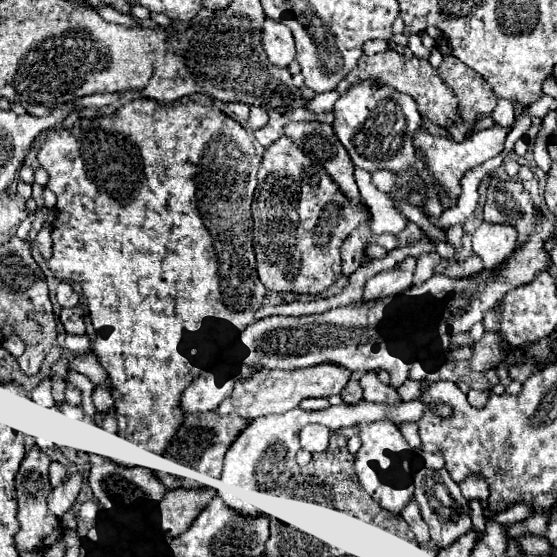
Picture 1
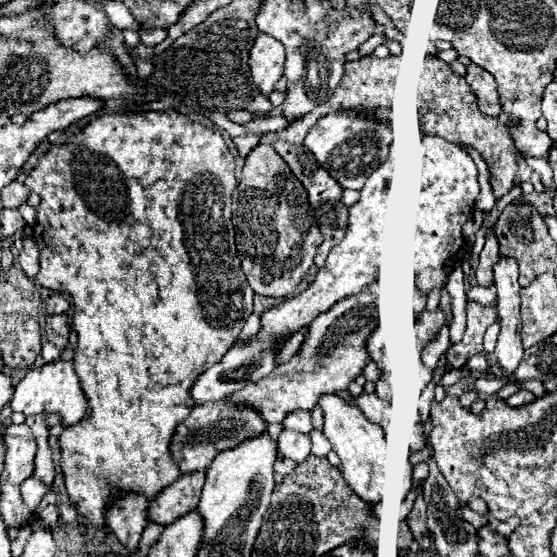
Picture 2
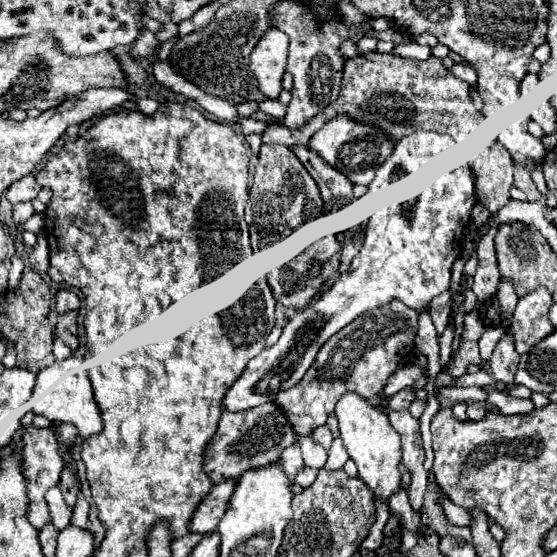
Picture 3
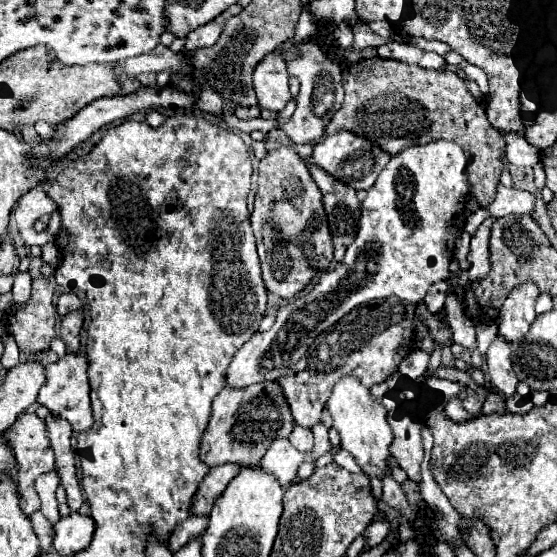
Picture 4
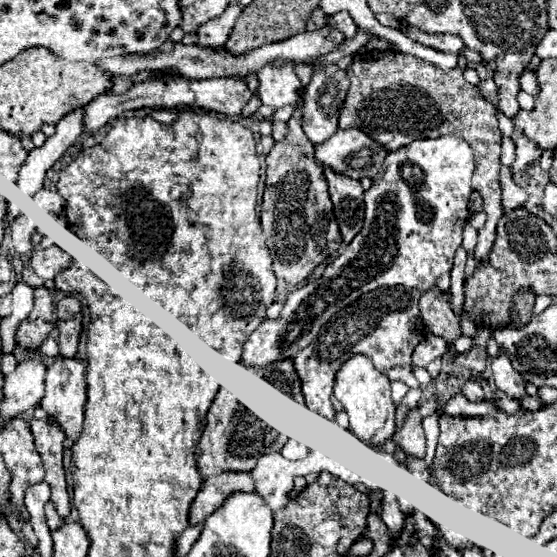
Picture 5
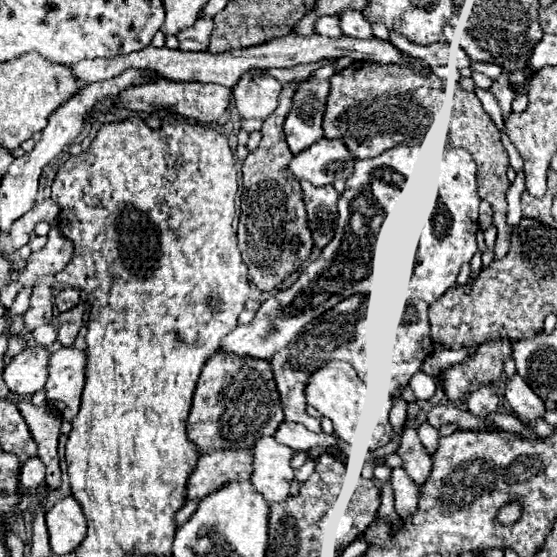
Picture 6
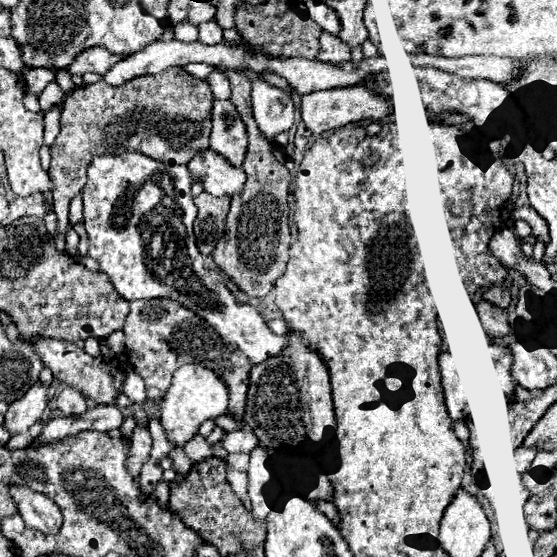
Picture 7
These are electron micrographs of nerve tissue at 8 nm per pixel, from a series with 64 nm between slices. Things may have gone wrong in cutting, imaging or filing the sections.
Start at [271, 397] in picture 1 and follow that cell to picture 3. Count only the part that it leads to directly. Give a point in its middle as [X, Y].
[359, 359]

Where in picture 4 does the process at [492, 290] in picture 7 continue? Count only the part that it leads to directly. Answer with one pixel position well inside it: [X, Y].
[70, 302]

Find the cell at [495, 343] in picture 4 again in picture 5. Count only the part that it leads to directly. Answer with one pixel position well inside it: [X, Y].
[510, 381]

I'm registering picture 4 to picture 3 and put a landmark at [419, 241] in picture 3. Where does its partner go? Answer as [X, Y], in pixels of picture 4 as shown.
[413, 232]

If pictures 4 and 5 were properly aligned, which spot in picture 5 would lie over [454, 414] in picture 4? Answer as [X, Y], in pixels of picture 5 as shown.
[460, 405]

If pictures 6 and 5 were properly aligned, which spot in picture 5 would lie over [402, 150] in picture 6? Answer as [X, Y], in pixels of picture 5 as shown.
[418, 145]

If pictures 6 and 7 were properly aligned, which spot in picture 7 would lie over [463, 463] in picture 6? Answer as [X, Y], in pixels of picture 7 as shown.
[89, 464]

